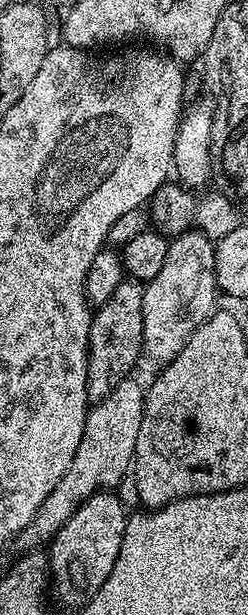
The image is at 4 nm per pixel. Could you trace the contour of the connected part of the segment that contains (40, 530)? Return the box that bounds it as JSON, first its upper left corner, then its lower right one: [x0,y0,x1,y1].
[20,377,146,545]

